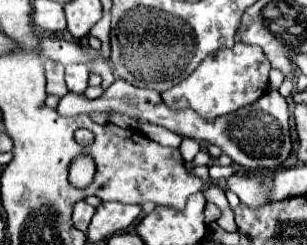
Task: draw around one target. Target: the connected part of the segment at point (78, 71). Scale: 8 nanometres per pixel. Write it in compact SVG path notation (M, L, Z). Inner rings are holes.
M83 63L77 65L67 65L65 67L65 81L69 91L75 93L83 93L87 89L87 81L89 81L89 69Z

